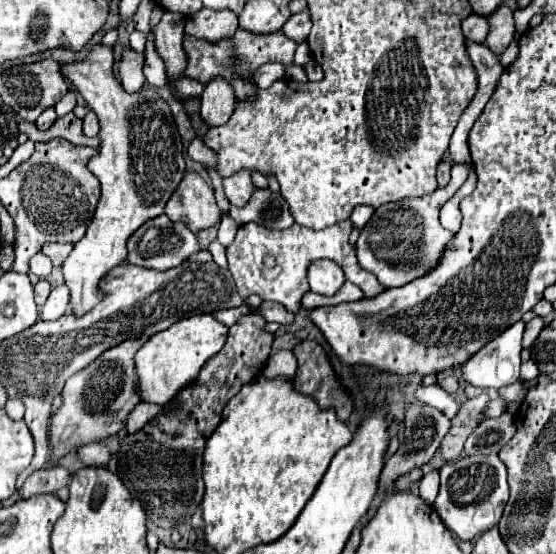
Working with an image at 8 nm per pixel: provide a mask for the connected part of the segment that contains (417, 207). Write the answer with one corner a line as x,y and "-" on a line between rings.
470,161
454,163
452,179
444,189
436,189
432,195
424,195
418,199
404,199
398,203
378,207
372,219
360,231
360,237
356,241
356,257
360,261
360,267
374,273
386,289
406,285
412,279
418,279
426,275
432,267
436,267
446,243
454,237
454,233
446,231
440,225
438,219
440,207
456,193
456,189
460,189
460,185
468,179
470,171
472,171

